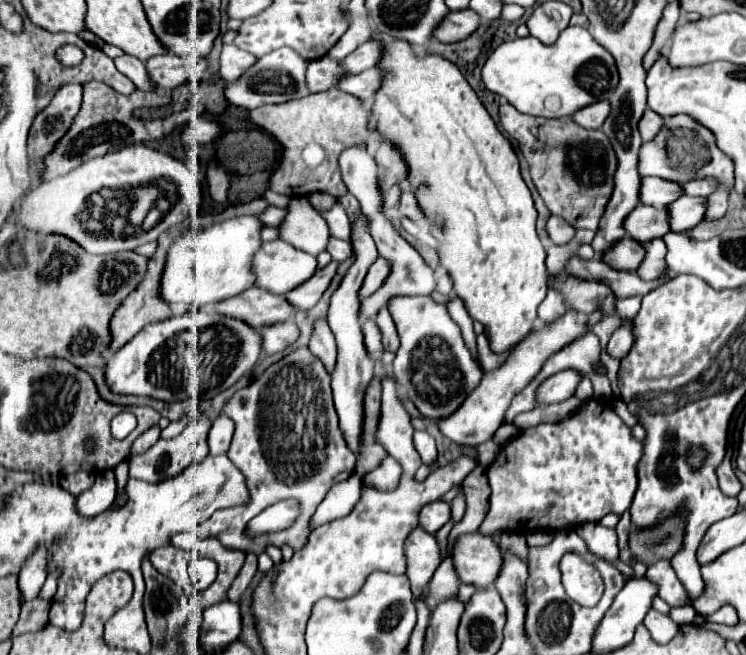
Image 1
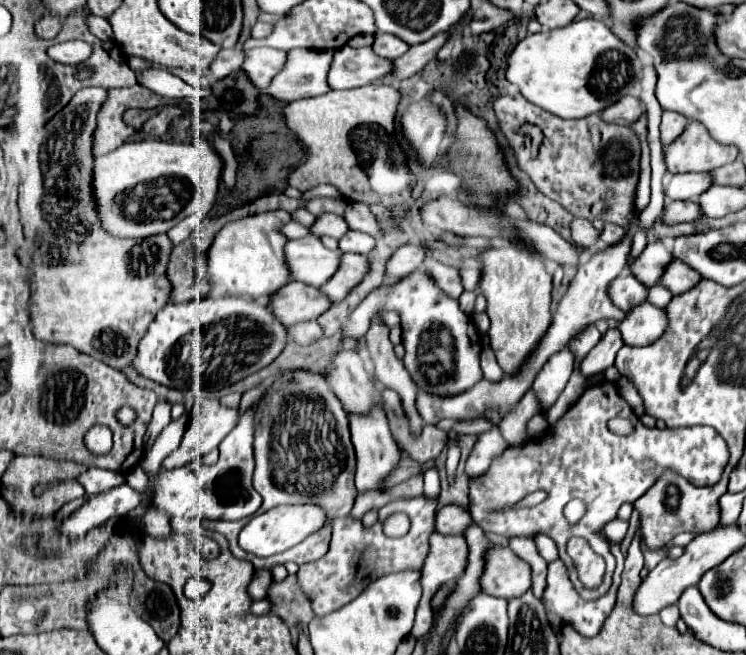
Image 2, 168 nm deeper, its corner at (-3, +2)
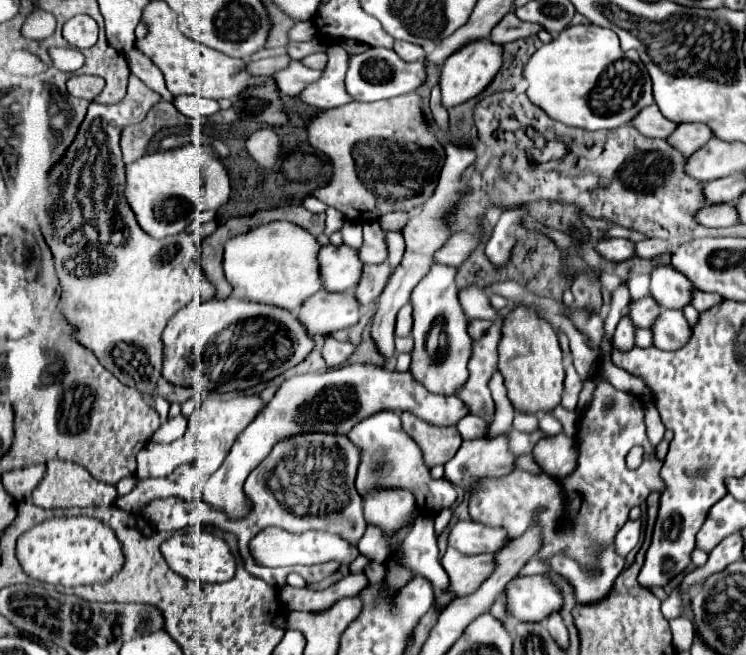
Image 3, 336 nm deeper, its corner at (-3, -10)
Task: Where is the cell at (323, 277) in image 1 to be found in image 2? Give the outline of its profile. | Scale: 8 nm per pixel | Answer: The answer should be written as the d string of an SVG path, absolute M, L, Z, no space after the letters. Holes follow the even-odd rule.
M345 254L343 264L339 266L339 272L335 272L335 276L323 286L323 290L327 292L327 296L331 296L331 300L341 302L363 280L367 272L369 272L367 256Z

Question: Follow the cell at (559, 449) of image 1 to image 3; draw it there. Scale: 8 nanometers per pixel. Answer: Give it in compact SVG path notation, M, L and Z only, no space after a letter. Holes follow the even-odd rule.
M599 382L589 402L581 426L577 430L579 464L567 478L551 478L545 472L531 474L515 468L501 478L483 478L469 496L469 514L475 522L507 528L511 540L517 540L533 524L533 510L545 508L537 516L541 528L541 548L537 558L549 560L557 554L579 560L579 566L589 572L599 570L599 552L607 548L619 528L627 522L627 514L633 506L643 506L651 492L663 492L661 478L663 462L657 458L655 448L647 440L643 424L643 408L639 398L627 392L615 390L607 382ZM633 446L643 446L643 464L629 470L625 456Z

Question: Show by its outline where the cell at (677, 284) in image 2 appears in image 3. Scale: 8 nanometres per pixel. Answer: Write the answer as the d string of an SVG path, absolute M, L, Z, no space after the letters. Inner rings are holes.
M701 290L691 292L691 306L695 306L699 312L709 310L711 306L715 306L715 304L719 304L719 302L721 302L721 296L719 296L719 294L701 292Z

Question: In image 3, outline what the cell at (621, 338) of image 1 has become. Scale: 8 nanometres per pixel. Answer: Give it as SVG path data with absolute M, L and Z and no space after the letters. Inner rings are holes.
M661 310L651 326L653 346L659 350L677 350L687 344L691 328L683 318L681 310Z

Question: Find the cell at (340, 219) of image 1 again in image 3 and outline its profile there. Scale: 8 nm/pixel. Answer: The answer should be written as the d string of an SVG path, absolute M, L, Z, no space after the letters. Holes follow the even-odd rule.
M387 232L385 240L387 240L387 250L389 250L387 262L395 268L401 262L401 256L403 256L403 250L405 250L403 236L401 236L401 232Z

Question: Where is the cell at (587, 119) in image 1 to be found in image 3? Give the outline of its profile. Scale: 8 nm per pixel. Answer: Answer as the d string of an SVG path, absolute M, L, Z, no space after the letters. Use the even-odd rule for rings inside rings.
M655 104L643 108L643 112L631 120L631 126L649 138L667 138L675 130L675 122L667 120Z

